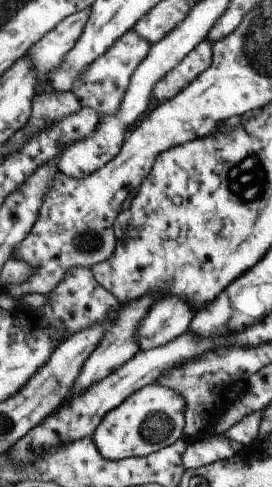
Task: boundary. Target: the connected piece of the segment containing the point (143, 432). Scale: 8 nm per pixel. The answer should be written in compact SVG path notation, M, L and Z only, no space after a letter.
M152 383L134 391L120 405L108 411L96 429L92 441L104 459L115 461L143 457L172 445L183 435L184 397L170 387Z

